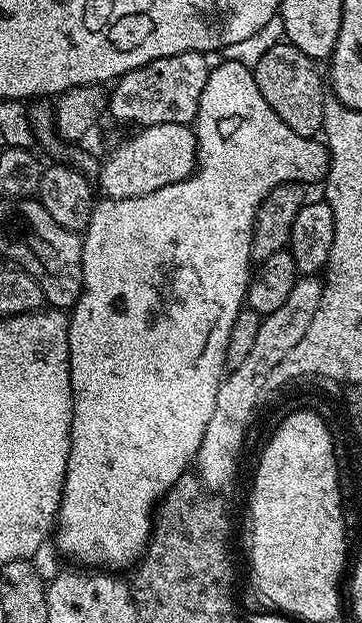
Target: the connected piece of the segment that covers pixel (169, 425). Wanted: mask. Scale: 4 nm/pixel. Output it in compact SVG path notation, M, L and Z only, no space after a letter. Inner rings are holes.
M218 61L217 66L214 65L207 76L207 84L203 84L203 96L199 96L199 112L195 123L195 133L197 135L197 169L193 172L192 178L184 178L175 184L167 184L163 188L159 188L155 192L151 192L147 196L139 196L138 198L124 198L123 200L114 200L113 198L105 198L98 201L93 207L93 215L89 221L89 226L83 232L83 241L81 243L81 263L83 264L83 284L85 291L79 296L76 306L72 307L71 317L69 319L69 371L71 372L71 388L73 389L73 419L71 420L71 428L69 429L69 455L67 456L67 472L63 480L63 492L61 493L61 503L59 504L59 512L57 513L57 521L55 523L55 542L57 538L57 550L65 558L70 558L70 563L80 564L85 568L104 568L109 572L121 572L124 566L132 567L134 563L140 559L145 553L145 547L149 544L149 536L153 529L153 515L158 502L164 498L165 493L177 483L179 479L194 465L197 453L199 452L199 444L203 444L203 432L207 432L207 420L211 420L211 412L215 412L215 396L221 387L221 379L226 373L225 357L227 356L227 340L231 336L231 324L235 324L235 316L239 316L239 312L246 305L245 289L249 286L251 277L251 259L249 256L249 245L253 239L253 221L257 215L259 204L271 192L271 188L275 188L284 182L299 182L302 184L310 184L309 182L324 183L329 172L329 151L324 141L317 138L304 138L295 132L291 132L291 128L287 128L283 124L283 120L274 118L270 115L268 109L263 108L261 93L253 79L253 72L250 67L239 64L238 62Z

